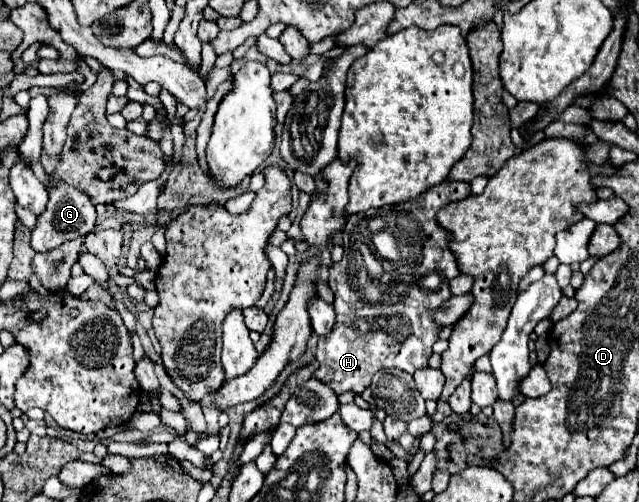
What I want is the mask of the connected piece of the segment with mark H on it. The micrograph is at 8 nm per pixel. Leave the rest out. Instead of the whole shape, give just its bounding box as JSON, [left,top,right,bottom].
[315,181,470,394]

